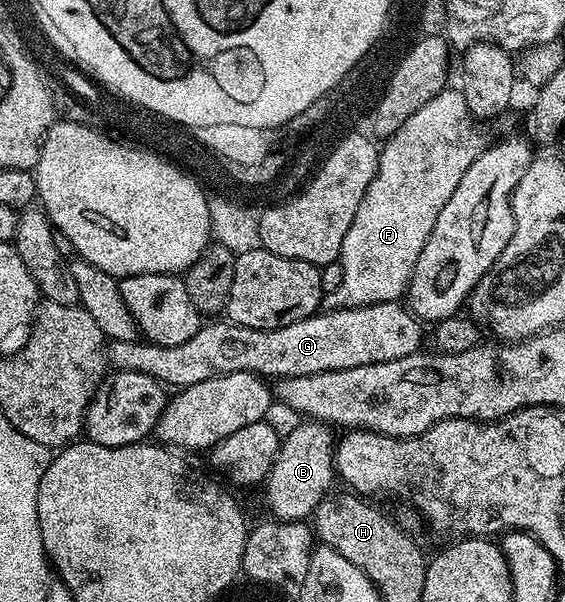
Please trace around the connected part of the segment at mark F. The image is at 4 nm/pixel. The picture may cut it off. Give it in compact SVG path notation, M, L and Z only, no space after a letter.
M444 88L437 96L433 96L433 100L421 104L421 108L417 108L413 112L413 116L409 116L409 120L405 120L405 124L401 124L401 128L397 128L397 132L393 132L393 136L382 143L375 179L369 184L365 196L361 196L361 204L357 204L357 216L353 216L353 224L349 224L349 232L345 232L345 240L341 244L339 253L339 263L343 269L341 288L326 295L325 302L330 309L344 310L350 306L372 306L378 302L399 302L406 295L407 283L410 282L411 273L417 264L417 256L421 256L421 248L425 248L425 244L433 232L433 224L437 224L437 216L441 212L441 208L445 208L445 200L449 200L449 196L453 196L453 188L457 188L457 184L461 180L461 176L465 176L469 164L473 164L473 160L477 160L477 156L481 156L481 152L487 149L488 139L483 139L482 132L475 127L478 126L476 119L471 117L469 108L463 99L462 89L451 89Z

